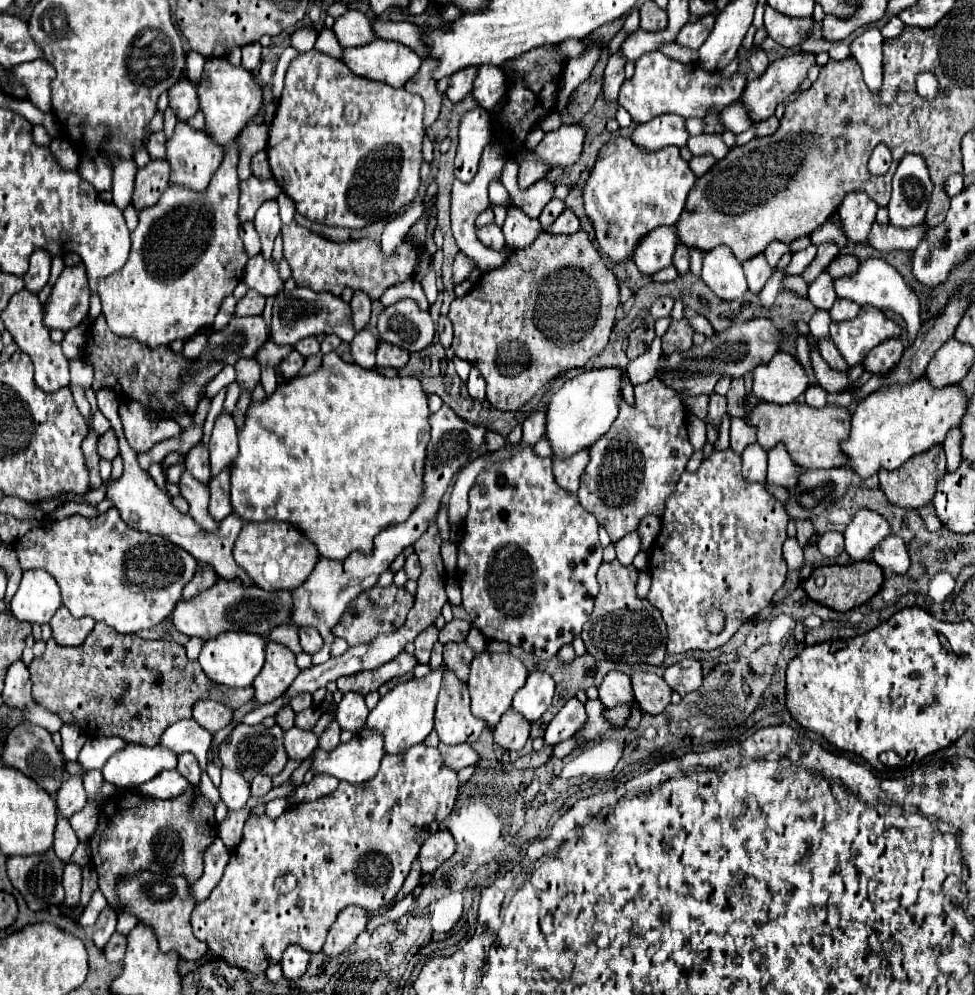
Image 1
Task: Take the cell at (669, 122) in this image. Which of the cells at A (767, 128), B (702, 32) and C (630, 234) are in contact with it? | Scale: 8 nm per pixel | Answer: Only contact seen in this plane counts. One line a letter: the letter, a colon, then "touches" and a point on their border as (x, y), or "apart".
A: apart
B: apart
C: touches (650, 152)

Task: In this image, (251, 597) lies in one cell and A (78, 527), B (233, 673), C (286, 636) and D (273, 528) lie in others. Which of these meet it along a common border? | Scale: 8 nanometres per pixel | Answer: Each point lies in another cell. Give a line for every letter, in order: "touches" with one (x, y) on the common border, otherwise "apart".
A: touches (173, 608)
B: touches (235, 631)
C: touches (274, 627)
D: touches (271, 590)

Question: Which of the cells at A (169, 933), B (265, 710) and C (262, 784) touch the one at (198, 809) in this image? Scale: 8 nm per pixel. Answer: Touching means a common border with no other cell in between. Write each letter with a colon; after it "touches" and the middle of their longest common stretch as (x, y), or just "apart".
A: touches (147, 871)
B: apart
C: apart

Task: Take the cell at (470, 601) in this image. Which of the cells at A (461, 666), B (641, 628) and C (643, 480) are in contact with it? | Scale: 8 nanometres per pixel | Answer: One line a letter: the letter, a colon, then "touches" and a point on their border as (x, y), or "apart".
A: apart
B: touches (594, 599)
C: touches (587, 510)

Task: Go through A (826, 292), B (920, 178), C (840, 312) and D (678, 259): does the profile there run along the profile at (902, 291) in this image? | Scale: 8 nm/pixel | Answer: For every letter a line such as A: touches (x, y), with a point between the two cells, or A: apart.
A: touches (833, 288)
B: apart
C: touches (850, 299)
D: apart

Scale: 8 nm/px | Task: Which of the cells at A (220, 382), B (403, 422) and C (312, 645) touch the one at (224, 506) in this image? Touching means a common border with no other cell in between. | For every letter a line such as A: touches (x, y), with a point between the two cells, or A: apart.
A: apart
B: touches (230, 489)
C: apart

